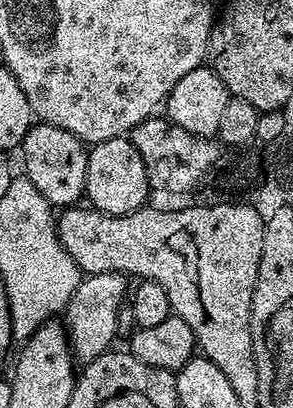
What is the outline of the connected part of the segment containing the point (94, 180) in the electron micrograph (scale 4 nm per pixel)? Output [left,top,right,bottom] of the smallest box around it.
[84,137,151,214]

